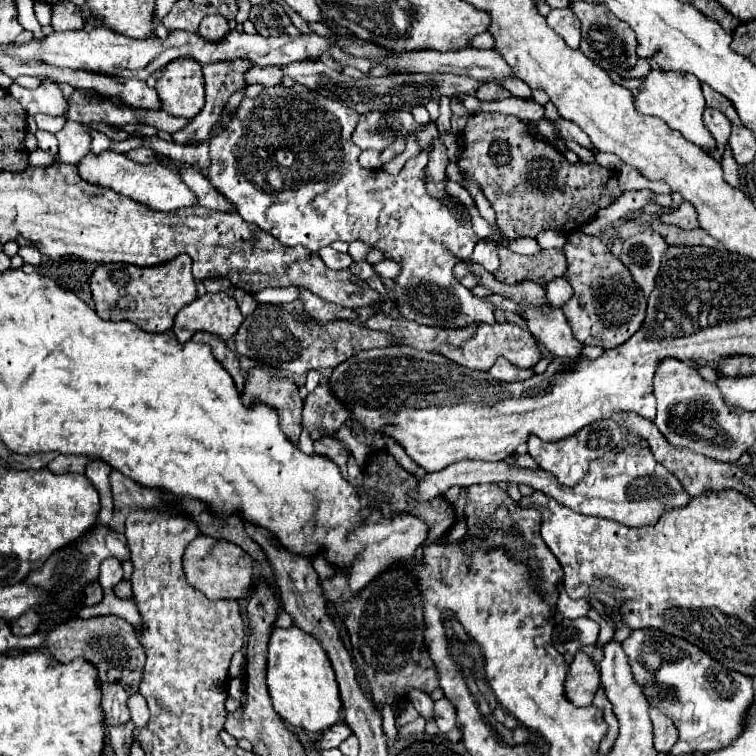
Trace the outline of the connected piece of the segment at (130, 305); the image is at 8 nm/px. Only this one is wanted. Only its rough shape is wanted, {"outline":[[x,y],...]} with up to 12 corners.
{"outline":[[192,258],[98,264],[100,318],[172,330],[196,300]]}

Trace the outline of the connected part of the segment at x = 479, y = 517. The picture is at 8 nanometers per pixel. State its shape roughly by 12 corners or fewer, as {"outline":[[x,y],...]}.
{"outline":[[496,484],[468,488],[468,552],[504,548],[556,614],[560,562],[540,514]]}

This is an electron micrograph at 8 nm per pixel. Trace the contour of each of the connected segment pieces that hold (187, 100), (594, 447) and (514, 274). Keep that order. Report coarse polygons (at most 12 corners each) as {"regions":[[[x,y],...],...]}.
{"regions":[[[180,58],[160,70],[162,110],[194,118],[204,106],[200,62]],[[616,420],[592,422],[572,438],[532,434],[528,454],[560,484],[576,486],[590,462],[620,446]],[[496,242],[504,284],[540,284],[566,274],[560,250],[520,256]]]}

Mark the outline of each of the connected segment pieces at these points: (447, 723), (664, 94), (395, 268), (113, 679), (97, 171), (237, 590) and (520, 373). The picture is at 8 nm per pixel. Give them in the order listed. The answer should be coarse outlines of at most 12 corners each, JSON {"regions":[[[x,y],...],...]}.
{"regions":[[[446,698],[434,702],[436,724],[442,734],[456,726],[456,708]],[[654,68],[636,96],[640,114],[664,120],[704,152],[700,82]],[[394,260],[374,264],[380,276],[396,280],[402,272],[402,264]],[[116,616],[74,618],[46,636],[58,662],[98,670],[106,728],[132,720],[146,654]],[[88,152],[80,176],[154,210],[192,206],[196,196],[158,162]],[[200,534],[184,552],[190,586],[210,600],[240,600],[252,556]],[[498,358],[488,374],[500,382],[522,382],[532,370],[522,370]]]}

